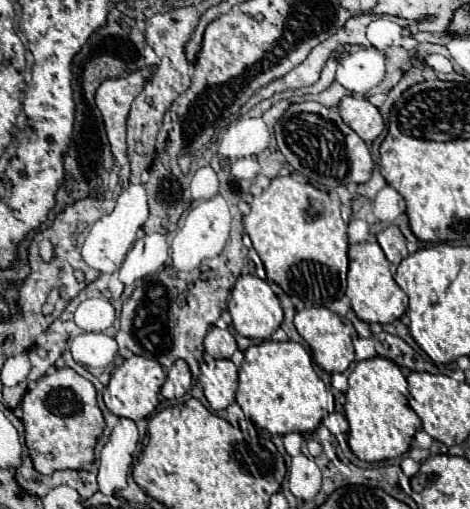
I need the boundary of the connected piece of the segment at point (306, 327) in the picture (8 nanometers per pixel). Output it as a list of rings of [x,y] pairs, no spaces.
[[[305,308],[305,310],[295,314],[295,328],[303,336],[303,340],[309,344],[315,362],[323,370],[327,370],[329,374],[345,372],[351,366],[351,362],[355,360],[355,350],[351,344],[351,330],[331,310],[327,310],[327,308]]]

